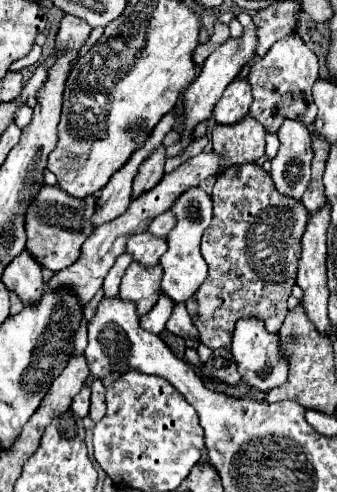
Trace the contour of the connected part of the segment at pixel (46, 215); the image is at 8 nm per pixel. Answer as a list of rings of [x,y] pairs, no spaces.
[[[44,186],[36,200],[32,200],[32,208],[28,208],[26,216],[26,250],[52,272],[60,272],[66,266],[74,264],[80,258],[80,248],[84,240],[92,234],[92,216],[96,210],[96,196],[74,198],[66,192],[60,192],[58,186]]]

